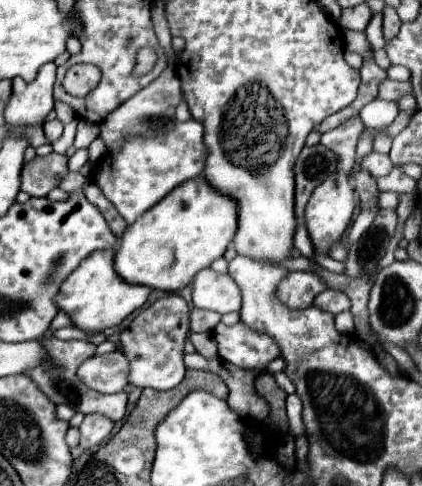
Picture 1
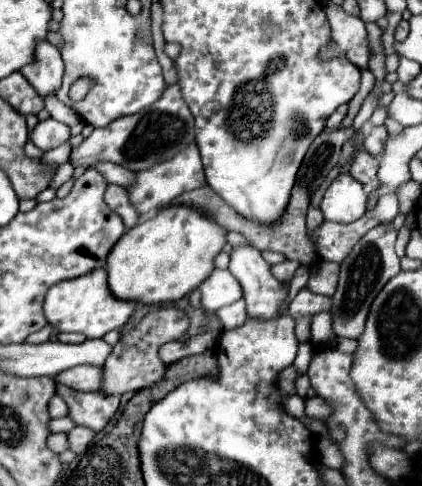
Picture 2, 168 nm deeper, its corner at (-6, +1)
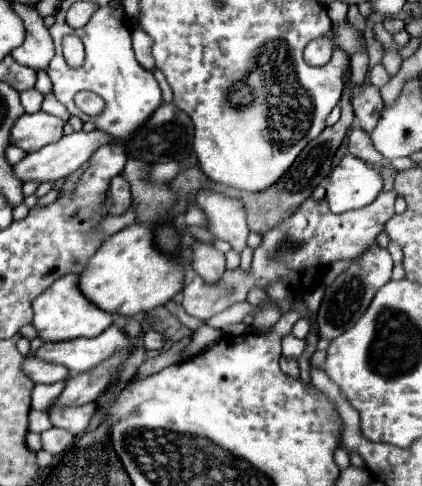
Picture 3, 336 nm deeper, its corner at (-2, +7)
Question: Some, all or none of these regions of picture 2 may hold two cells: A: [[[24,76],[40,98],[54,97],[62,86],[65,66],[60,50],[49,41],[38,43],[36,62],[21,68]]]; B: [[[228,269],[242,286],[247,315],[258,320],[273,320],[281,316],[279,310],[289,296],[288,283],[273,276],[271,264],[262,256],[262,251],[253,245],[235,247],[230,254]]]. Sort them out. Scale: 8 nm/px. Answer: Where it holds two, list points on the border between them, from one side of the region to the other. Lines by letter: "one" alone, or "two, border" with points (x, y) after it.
A: one
B: one

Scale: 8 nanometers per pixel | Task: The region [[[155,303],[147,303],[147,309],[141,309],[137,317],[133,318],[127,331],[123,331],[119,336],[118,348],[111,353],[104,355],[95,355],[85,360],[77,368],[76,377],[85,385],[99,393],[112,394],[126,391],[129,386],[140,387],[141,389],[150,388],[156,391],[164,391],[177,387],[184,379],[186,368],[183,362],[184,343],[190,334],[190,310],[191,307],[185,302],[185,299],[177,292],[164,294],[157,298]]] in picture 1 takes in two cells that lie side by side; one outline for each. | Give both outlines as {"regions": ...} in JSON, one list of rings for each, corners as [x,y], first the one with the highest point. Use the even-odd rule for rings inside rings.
{"regions":[[[[177,292],[164,294],[157,298],[155,303],[147,303],[147,309],[141,309],[137,317],[133,318],[127,331],[123,331],[119,336],[118,348],[129,362],[128,386],[140,387],[141,389],[150,388],[156,391],[164,391],[177,387],[184,379],[186,368],[183,362],[184,343],[190,334],[190,310],[191,307],[185,299]]],[[[120,348],[104,355],[95,355],[77,368],[76,377],[99,393],[112,394],[126,391],[129,362]]]]}

